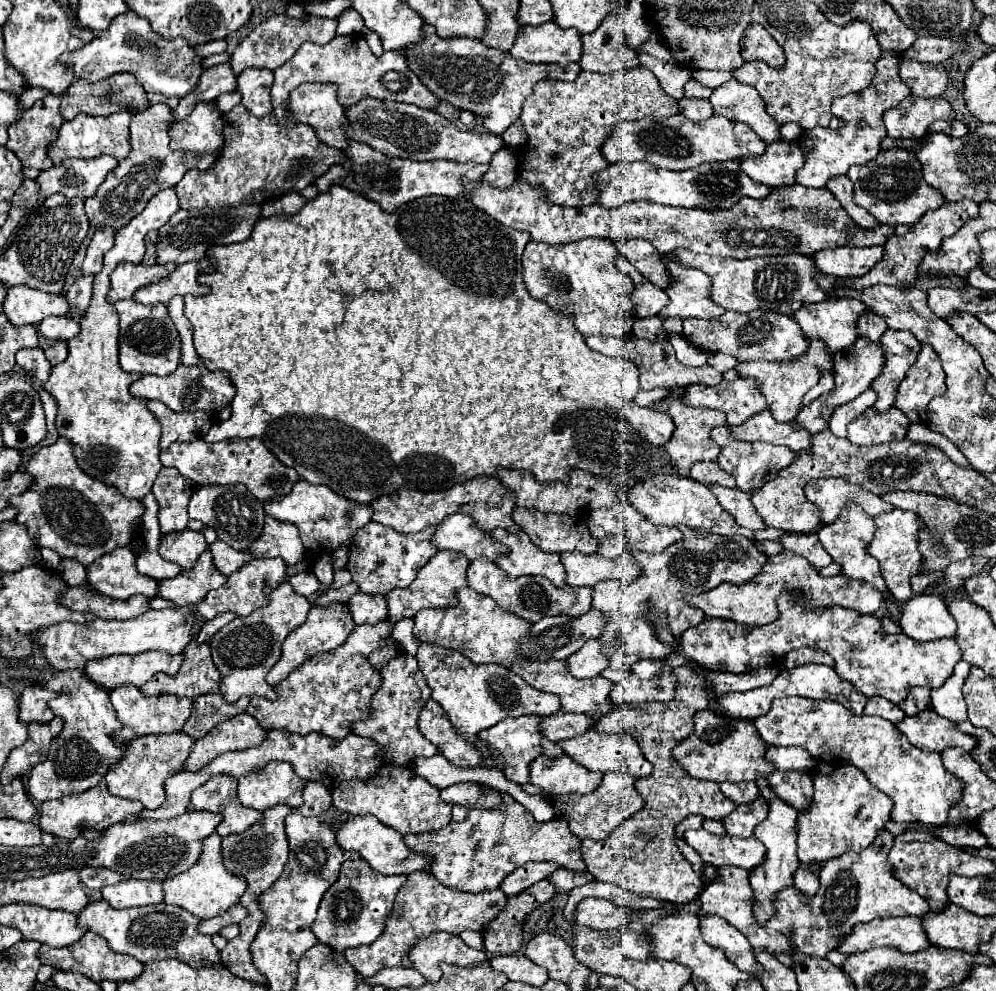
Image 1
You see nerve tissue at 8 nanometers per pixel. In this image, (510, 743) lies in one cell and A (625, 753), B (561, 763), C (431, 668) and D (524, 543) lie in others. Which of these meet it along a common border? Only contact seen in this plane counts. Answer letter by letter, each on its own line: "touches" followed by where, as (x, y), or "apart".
A: touches (561, 748)
B: touches (536, 757)
C: touches (494, 725)
D: apart

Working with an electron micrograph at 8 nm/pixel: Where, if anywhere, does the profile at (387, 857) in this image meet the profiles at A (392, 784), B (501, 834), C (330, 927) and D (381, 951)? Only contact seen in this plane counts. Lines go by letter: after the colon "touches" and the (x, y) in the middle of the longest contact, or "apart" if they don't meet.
A: touches (378, 821)
B: touches (418, 852)
C: touches (380, 872)
D: touches (417, 871)

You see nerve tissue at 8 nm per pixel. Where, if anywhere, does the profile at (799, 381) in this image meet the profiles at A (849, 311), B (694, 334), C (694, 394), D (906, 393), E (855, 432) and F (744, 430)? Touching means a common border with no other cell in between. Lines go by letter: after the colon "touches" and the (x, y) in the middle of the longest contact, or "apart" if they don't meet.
A: touches (824, 341)
B: touches (778, 361)
C: touches (760, 387)
D: apart
E: apart
F: touches (779, 420)

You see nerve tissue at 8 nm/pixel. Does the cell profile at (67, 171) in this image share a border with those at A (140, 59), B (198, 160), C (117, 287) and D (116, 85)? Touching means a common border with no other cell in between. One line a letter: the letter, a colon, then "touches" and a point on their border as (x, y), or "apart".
A: apart
B: touches (102, 183)
C: apart
D: apart

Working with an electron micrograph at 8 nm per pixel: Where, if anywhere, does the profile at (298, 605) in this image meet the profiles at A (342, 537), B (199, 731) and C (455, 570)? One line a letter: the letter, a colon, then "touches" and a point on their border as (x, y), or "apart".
A: apart
B: touches (229, 701)
C: apart

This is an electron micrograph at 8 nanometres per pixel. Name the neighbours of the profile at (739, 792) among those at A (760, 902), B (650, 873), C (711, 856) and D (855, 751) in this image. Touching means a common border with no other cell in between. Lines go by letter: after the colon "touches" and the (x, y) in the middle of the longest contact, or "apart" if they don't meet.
A: touches (758, 787)
B: touches (726, 795)
C: apart
D: apart

